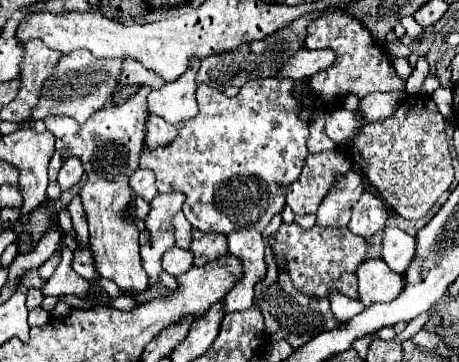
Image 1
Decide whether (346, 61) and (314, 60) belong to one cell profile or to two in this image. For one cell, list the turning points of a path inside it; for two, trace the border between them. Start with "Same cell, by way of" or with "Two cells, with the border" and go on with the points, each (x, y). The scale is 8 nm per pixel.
Two cells, with the border (305, 48), (312, 50), (331, 48), (335, 53), (337, 53), (337, 60), (334, 60), (333, 65), (331, 65), (328, 69), (315, 73), (311, 78)

